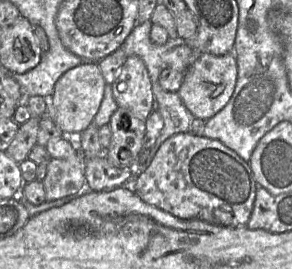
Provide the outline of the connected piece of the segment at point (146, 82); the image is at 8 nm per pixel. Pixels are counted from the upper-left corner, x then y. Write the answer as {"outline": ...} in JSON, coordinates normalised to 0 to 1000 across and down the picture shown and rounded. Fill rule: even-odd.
{"outline":[[[435,212],[380,320],[404,398],[452,413],[469,439],[500,446],[534,405],[507,264],[479,212]]]}

